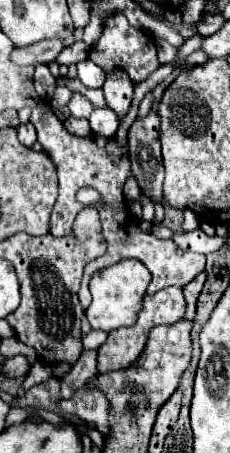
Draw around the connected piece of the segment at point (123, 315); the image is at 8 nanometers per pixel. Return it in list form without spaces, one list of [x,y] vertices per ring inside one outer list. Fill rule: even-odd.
[[[126,259],[120,261],[112,267],[106,267],[98,273],[92,275],[90,279],[90,293],[92,293],[92,303],[86,309],[86,319],[92,325],[92,329],[100,331],[114,331],[120,327],[130,327],[136,323],[138,311],[142,307],[142,297],[146,293],[146,287],[150,283],[150,271],[138,263],[136,259]]]

